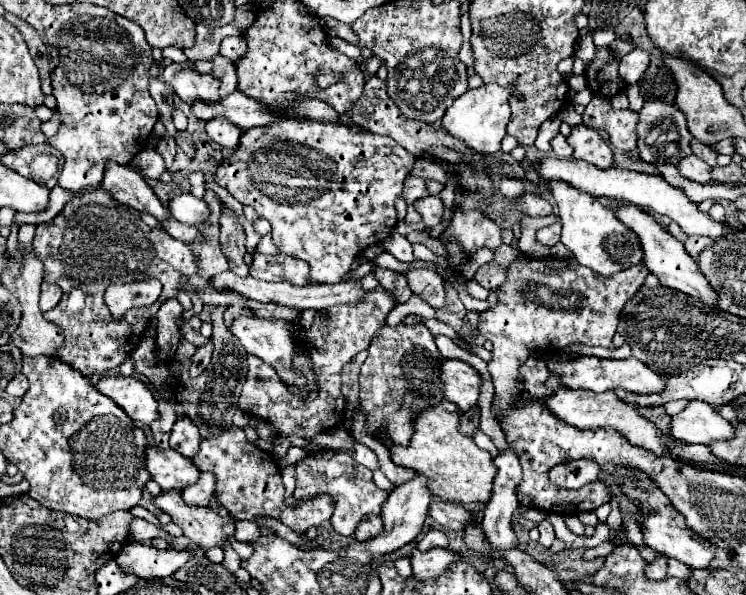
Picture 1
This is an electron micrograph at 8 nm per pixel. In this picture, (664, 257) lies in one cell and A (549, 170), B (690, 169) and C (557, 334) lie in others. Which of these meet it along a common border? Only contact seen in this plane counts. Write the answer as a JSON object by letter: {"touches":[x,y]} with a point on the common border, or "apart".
{"A":{"touches":[638,206]},"B":"apart","C":{"touches":[644,267]}}

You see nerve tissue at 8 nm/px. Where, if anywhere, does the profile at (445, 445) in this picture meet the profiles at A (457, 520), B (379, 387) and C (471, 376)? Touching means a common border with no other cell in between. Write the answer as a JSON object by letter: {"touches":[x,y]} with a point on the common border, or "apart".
{"A":{"touches":[447,501]},"B":{"touches":[411,425]},"C":{"touches":[453,404]}}

